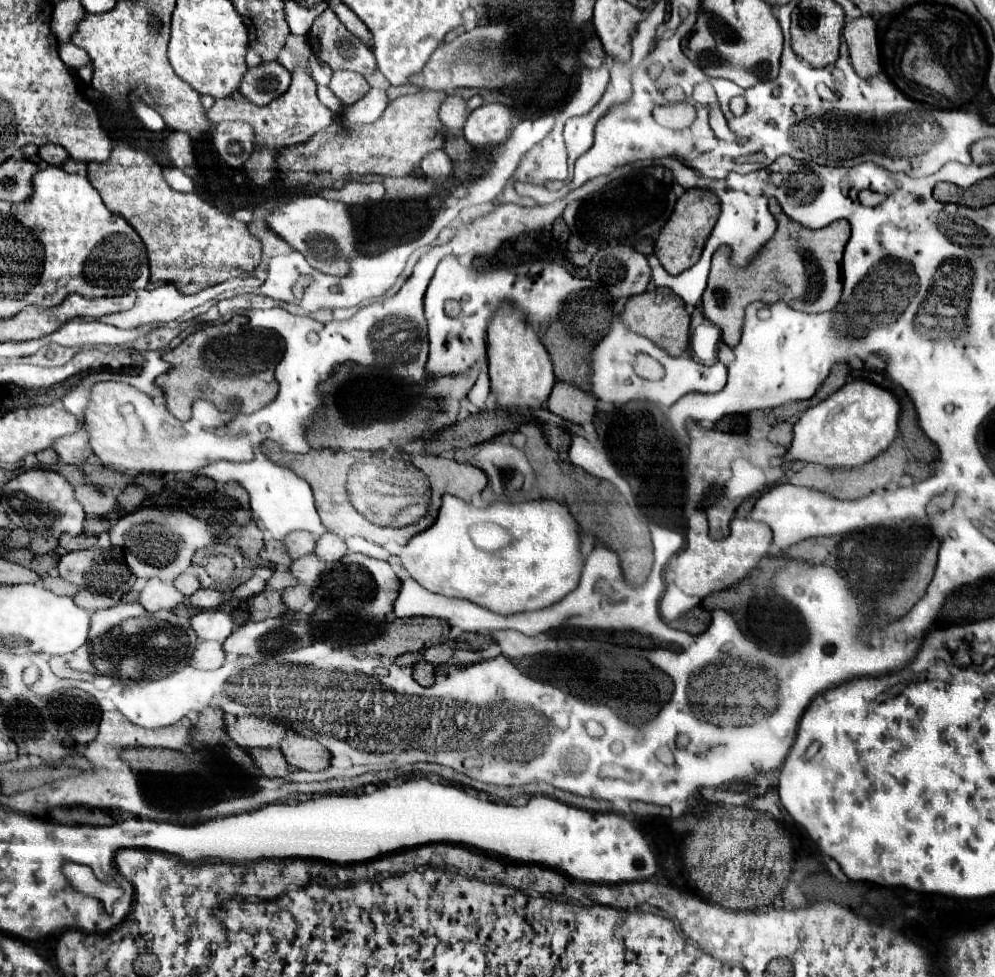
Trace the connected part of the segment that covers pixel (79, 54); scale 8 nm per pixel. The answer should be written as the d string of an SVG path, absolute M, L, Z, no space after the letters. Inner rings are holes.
M73 43L61 45L59 57L61 57L61 61L63 61L67 67L71 67L71 69L79 69L79 67L87 65L87 61L89 61L89 55L87 55L83 49L79 49L77 45L73 45Z

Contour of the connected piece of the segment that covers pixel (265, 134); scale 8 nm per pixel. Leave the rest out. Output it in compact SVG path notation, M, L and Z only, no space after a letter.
M303 63L293 73L293 81L291 81L291 87L287 89L287 93L283 93L279 99L271 101L269 105L259 107L255 103L249 103L247 99L235 101L235 99L227 97L227 99L217 99L213 103L213 107L207 111L207 117L213 123L221 123L221 121L243 121L243 123L249 123L253 127L253 133L255 133L255 147L281 149L281 147L289 147L289 145L297 145L297 143L309 141L315 133L319 133L321 129L329 127L337 115L331 109L327 109L317 99L315 81L309 77L307 65Z

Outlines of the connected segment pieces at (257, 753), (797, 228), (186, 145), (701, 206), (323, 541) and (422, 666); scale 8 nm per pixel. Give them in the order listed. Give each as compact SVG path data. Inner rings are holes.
M251 749L249 753L265 777L287 777L291 773L291 767L279 749Z
M775 199L769 201L769 211L777 221L777 231L749 267L741 269L731 265L727 247L717 249L713 255L709 285L703 293L703 315L721 329L721 341L729 347L739 343L745 307L753 301L785 301L789 307L803 313L823 313L831 311L841 297L841 257L851 237L849 223L841 219L825 229L813 231L789 221ZM779 285L785 285L783 293Z
M171 133L165 141L167 145L167 153L169 159L175 167L183 169L189 177L197 175L197 163L195 163L195 155L193 155L193 145L191 145L191 137L185 133Z
M687 189L679 197L671 219L665 223L665 227L659 233L659 239L655 241L655 255L669 275L679 275L681 271L697 263L697 259L701 257L703 245L717 223L717 217L719 217L719 201L711 191Z
M325 533L317 539L317 545L315 545L315 555L321 559L321 561L337 561L345 555L347 551L347 545L341 537L333 535L333 533Z
M419 661L413 667L413 679L423 685L423 687L431 687L435 683L435 673L433 673L433 665L429 665L427 661Z

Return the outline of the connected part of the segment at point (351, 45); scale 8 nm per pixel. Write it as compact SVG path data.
M327 9L325 13L321 13L315 19L315 23L313 23L307 39L309 39L309 45L311 45L313 53L323 63L327 63L333 71L349 69L349 71L355 71L355 73L359 73L359 75L365 77L365 75L371 75L377 69L377 61L375 61L375 55L373 55L371 47L367 47L361 39L357 39L351 31L347 31L345 25L341 25L341 21L337 19L337 15L333 13L333 9Z

